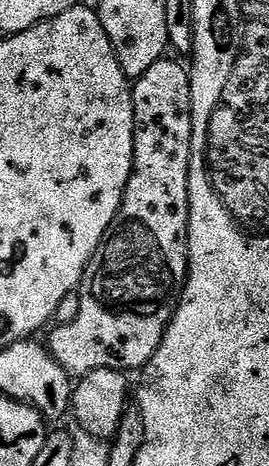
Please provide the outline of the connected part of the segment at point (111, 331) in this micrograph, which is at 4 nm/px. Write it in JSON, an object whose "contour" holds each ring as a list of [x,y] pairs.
{"contour":[[[165,59],[154,63],[150,71],[135,78],[132,85],[134,103],[134,163],[132,178],[124,192],[118,215],[104,241],[92,256],[80,294],[78,319],[69,325],[56,325],[46,338],[55,359],[70,375],[83,375],[95,369],[143,370],[158,351],[164,333],[180,306],[180,296],[188,281],[188,224],[190,191],[188,172],[192,162],[192,79],[187,68]]]}

